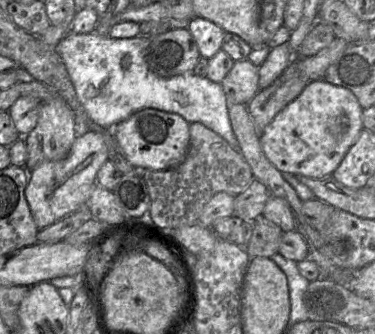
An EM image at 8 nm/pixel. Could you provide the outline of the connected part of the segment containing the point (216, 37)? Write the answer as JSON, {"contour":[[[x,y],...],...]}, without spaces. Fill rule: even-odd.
{"contour":[[[194,16],[187,29],[194,37],[201,57],[211,59],[222,49],[226,32],[210,20]]]}

